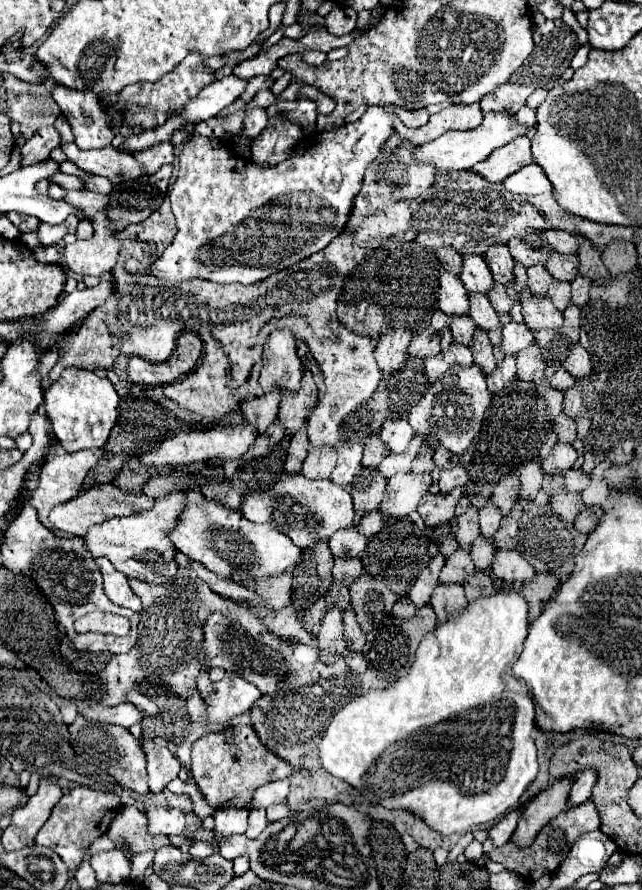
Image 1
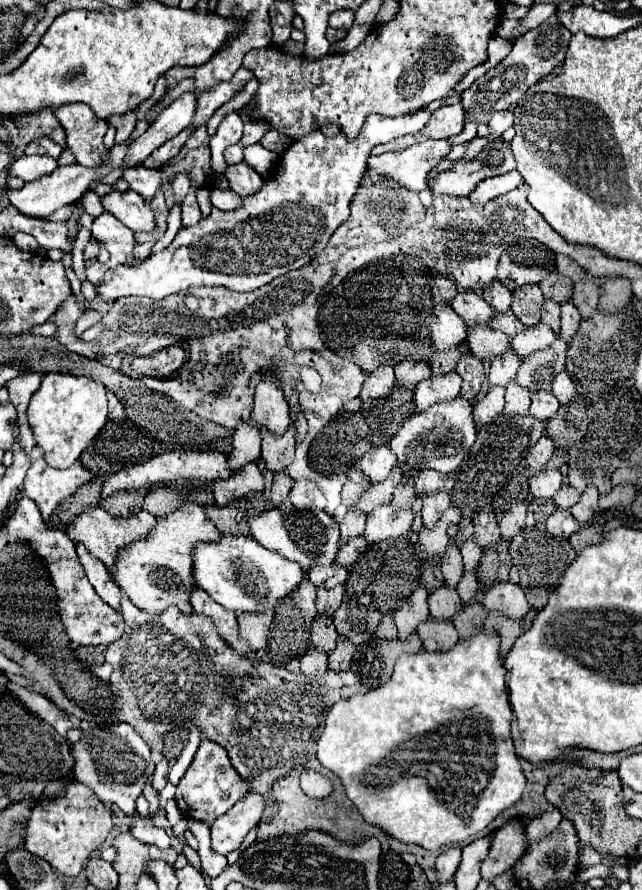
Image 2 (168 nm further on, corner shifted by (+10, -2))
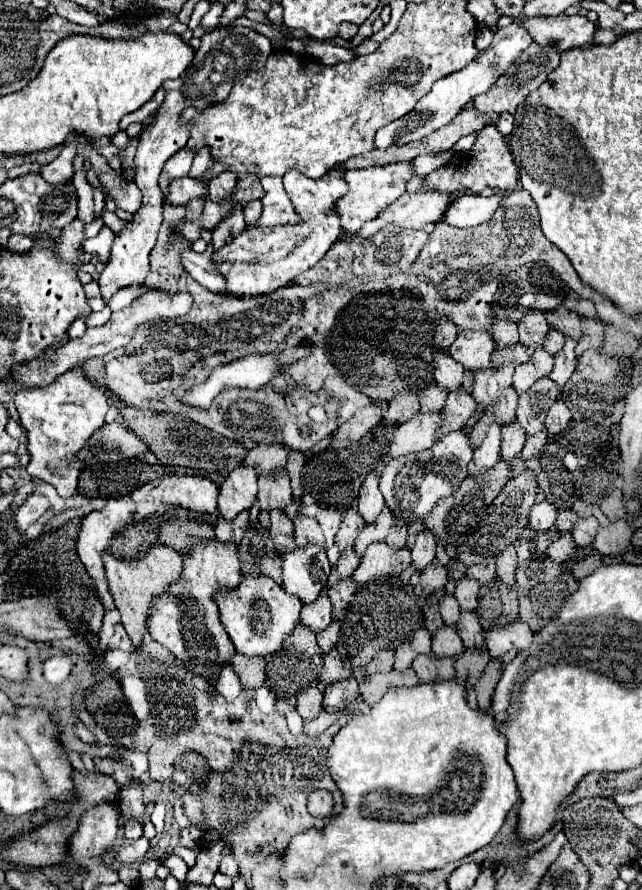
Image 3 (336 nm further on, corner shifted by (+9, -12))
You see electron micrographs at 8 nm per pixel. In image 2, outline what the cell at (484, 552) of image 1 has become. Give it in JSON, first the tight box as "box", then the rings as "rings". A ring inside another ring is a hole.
{"box":[457,570,479,604],"rings":[[[473,570],[471,572],[465,572],[463,578],[461,578],[461,582],[459,582],[459,586],[457,586],[457,592],[461,596],[461,602],[463,604],[471,602],[475,598],[475,594],[477,594],[477,588],[479,588],[479,580],[477,580],[475,572]]]}

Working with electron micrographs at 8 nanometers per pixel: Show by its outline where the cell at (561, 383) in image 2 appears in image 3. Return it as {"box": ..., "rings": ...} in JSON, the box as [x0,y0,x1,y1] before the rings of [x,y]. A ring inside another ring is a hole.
{"box":[546,400,570,434],"rings":[[[556,400],[556,404],[550,406],[548,416],[546,416],[546,430],[550,434],[558,434],[560,430],[564,430],[570,422],[570,410],[564,406],[562,400]]]}

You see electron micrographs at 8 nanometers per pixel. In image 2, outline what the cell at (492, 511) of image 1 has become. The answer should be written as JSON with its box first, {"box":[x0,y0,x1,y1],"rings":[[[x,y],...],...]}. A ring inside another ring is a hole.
{"box":[461,538,481,570],"rings":[[[475,538],[465,540],[465,544],[461,546],[461,554],[465,570],[477,570],[477,564],[481,560],[481,546],[475,542]]]}

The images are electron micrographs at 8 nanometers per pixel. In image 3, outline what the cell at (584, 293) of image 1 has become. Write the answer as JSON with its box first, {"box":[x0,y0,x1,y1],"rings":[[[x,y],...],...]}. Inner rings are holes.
{"box":[550,338,576,388],"rings":[[[566,338],[564,348],[562,348],[562,350],[556,354],[556,358],[554,358],[554,370],[550,372],[550,380],[552,380],[558,388],[562,388],[562,386],[568,382],[568,378],[572,376],[572,372],[574,372],[574,368],[576,368],[574,348],[576,348],[576,342],[574,342],[572,338]]]}

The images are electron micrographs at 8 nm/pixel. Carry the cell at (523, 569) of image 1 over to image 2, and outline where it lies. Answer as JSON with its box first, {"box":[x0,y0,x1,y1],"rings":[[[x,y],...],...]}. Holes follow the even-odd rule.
{"box":[483,580,529,620],"rings":[[[511,580],[495,582],[495,586],[489,586],[483,596],[483,606],[487,610],[499,610],[513,620],[521,620],[529,610],[523,588]]]}

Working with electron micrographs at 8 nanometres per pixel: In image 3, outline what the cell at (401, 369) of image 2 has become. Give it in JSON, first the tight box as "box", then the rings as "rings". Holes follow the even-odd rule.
{"box":[382,392,420,424],"rings":[[[414,392],[398,394],[388,404],[388,410],[382,418],[382,424],[404,424],[406,420],[412,420],[412,416],[418,414],[418,408],[420,408],[418,394],[414,394]]]}

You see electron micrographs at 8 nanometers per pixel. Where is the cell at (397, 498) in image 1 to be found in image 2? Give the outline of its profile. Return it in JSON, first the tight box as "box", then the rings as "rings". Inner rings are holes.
{"box":[365,502,413,544],"rings":[[[389,502],[377,506],[369,516],[365,524],[365,538],[369,544],[377,544],[383,540],[393,540],[409,532],[413,522],[413,510],[399,510]]]}

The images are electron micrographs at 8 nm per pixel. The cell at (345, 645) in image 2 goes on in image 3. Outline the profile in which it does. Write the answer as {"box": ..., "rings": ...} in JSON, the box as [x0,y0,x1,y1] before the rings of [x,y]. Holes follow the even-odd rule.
{"box":[324,678,358,712],"rings":[[[348,678],[348,680],[342,680],[342,682],[336,682],[336,684],[330,684],[326,686],[324,690],[324,710],[328,712],[338,712],[338,710],[344,710],[348,708],[350,704],[354,704],[358,700],[358,684],[354,678]]]}

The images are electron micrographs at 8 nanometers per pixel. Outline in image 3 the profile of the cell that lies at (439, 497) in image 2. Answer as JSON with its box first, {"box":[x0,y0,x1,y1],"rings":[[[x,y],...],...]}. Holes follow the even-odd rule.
{"box":[410,532,436,572],"rings":[[[420,532],[416,536],[416,544],[410,552],[412,552],[412,566],[418,572],[422,572],[426,566],[430,566],[436,556],[436,538],[432,536],[432,532]]]}

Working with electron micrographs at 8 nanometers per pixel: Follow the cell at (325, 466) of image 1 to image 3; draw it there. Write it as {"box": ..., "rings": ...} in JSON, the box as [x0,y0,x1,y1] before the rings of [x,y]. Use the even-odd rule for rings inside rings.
{"box":[296,516,324,548],"rings":[[[300,516],[296,520],[296,546],[304,548],[304,546],[320,546],[324,548],[324,536],[322,530],[318,526],[318,522],[310,516]]]}

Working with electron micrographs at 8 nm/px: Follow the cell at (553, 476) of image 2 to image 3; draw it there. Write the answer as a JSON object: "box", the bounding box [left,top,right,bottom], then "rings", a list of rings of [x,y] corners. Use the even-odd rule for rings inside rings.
{"box":[530,502,556,532],"rings":[[[550,502],[534,504],[530,512],[530,528],[534,532],[548,532],[554,528],[556,522],[556,508]]]}

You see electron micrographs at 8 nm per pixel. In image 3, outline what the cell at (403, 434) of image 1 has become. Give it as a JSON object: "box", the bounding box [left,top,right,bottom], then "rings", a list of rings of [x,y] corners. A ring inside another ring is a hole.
{"box":[358,472,384,524],"rings":[[[372,472],[366,476],[362,488],[360,488],[360,496],[358,496],[358,514],[362,516],[364,524],[372,524],[378,514],[384,508],[384,500],[378,488],[378,474]]]}

